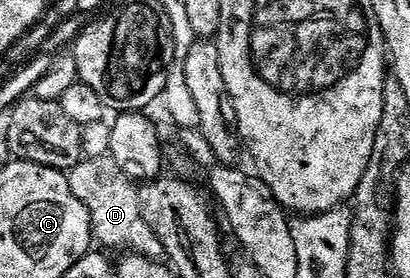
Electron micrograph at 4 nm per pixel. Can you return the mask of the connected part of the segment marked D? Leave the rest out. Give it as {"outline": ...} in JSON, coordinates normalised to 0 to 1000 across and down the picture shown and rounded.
{"outline":[[[268,550],[244,565],[202,565],[161,612],[161,626],[168,687],[178,687],[178,701],[207,730],[207,759],[217,759],[222,845],[239,878],[244,867],[271,896],[341,910],[380,932],[400,921],[388,853],[373,845],[363,802],[349,795],[332,655],[310,637],[295,601],[285,601]]]}

